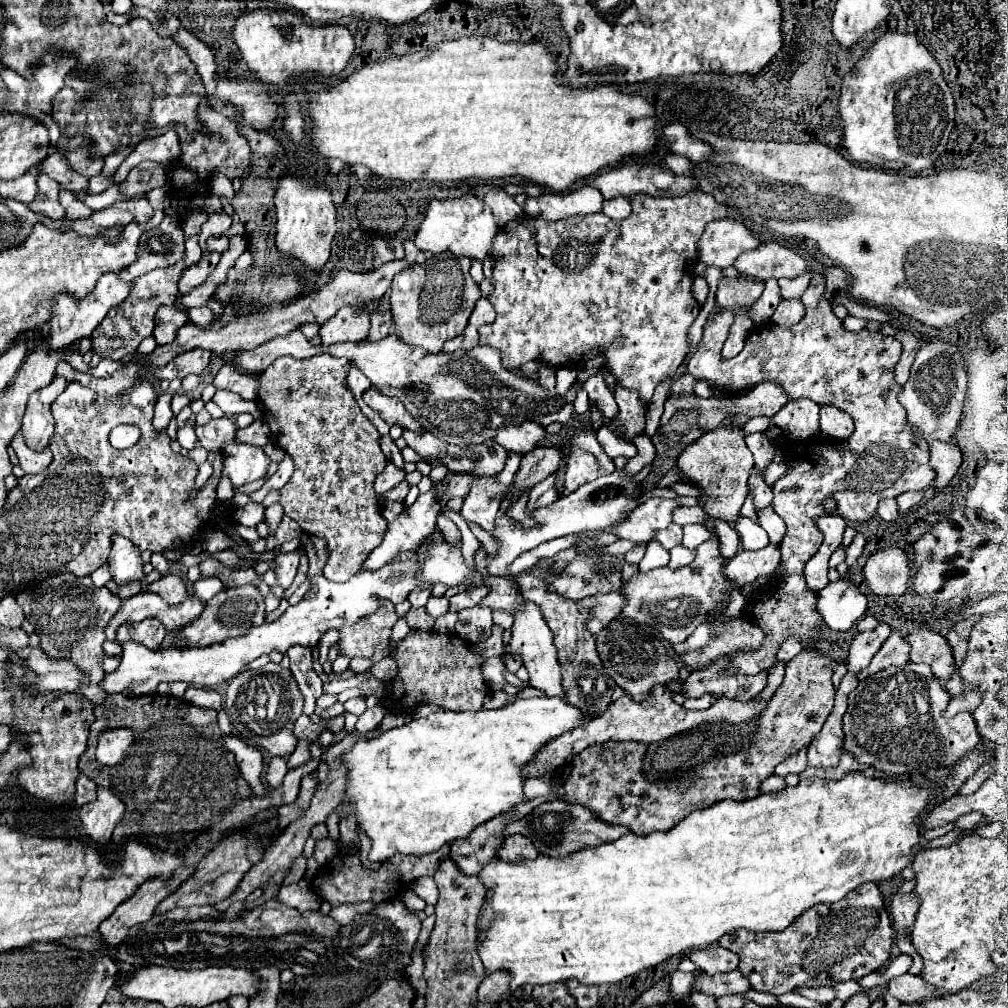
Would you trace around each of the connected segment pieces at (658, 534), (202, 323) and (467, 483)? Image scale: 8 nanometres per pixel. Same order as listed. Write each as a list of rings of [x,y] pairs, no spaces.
[[[671,523],[665,531],[655,531],[655,541],[659,541],[665,549],[681,545],[681,539],[683,539],[683,527],[677,523]]]
[[[203,305],[203,307],[191,307],[187,315],[189,315],[189,321],[195,323],[197,327],[207,327],[207,323],[215,321],[215,315],[213,315],[213,311],[207,305]]]
[[[457,473],[457,475],[451,475],[449,481],[451,481],[451,497],[465,497],[469,493],[473,475]]]

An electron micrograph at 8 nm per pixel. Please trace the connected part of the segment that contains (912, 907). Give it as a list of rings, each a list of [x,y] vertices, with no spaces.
[[[897,893],[891,901],[891,911],[893,911],[893,927],[897,933],[905,933],[909,935],[915,923],[915,913],[917,913],[917,899],[913,897],[913,893]]]

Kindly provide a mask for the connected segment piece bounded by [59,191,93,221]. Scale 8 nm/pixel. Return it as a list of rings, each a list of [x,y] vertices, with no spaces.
[[[61,191],[59,193],[59,201],[65,209],[65,217],[75,221],[75,219],[89,219],[89,215],[93,213],[83,201],[79,201],[71,191]]]

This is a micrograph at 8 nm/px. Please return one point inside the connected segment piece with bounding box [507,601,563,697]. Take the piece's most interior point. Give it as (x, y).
(531, 638)

